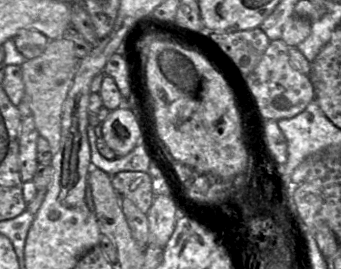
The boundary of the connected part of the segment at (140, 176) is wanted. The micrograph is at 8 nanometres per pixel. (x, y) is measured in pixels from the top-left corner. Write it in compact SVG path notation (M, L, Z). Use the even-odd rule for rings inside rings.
M122 171L111 176L111 183L121 198L128 198L143 213L148 213L155 196L151 177L147 172Z

